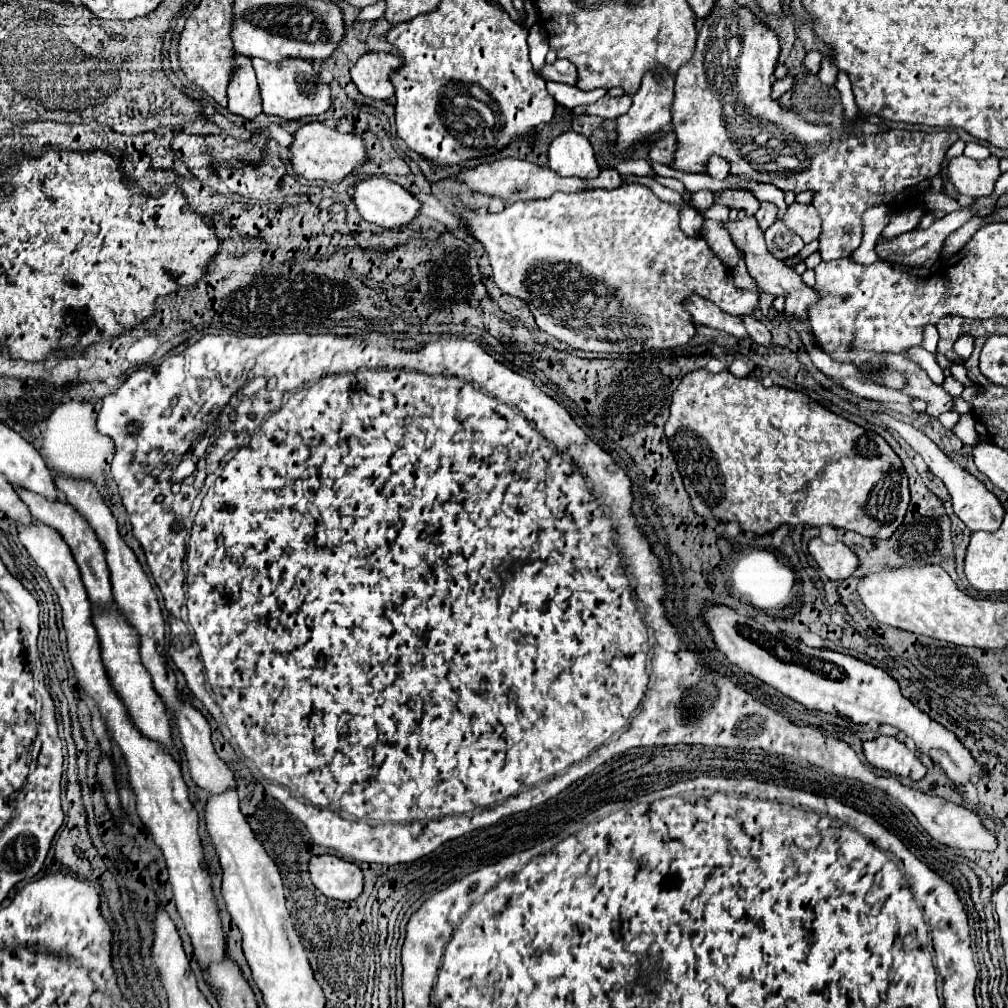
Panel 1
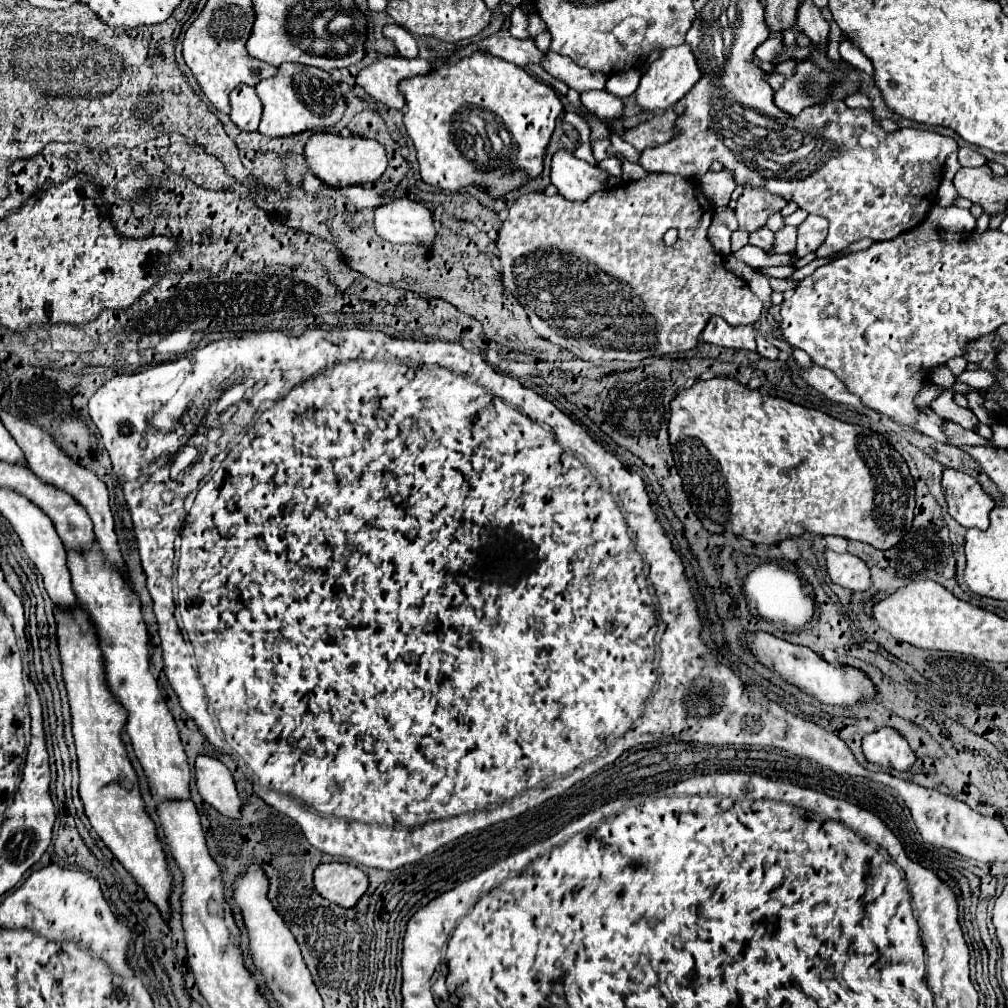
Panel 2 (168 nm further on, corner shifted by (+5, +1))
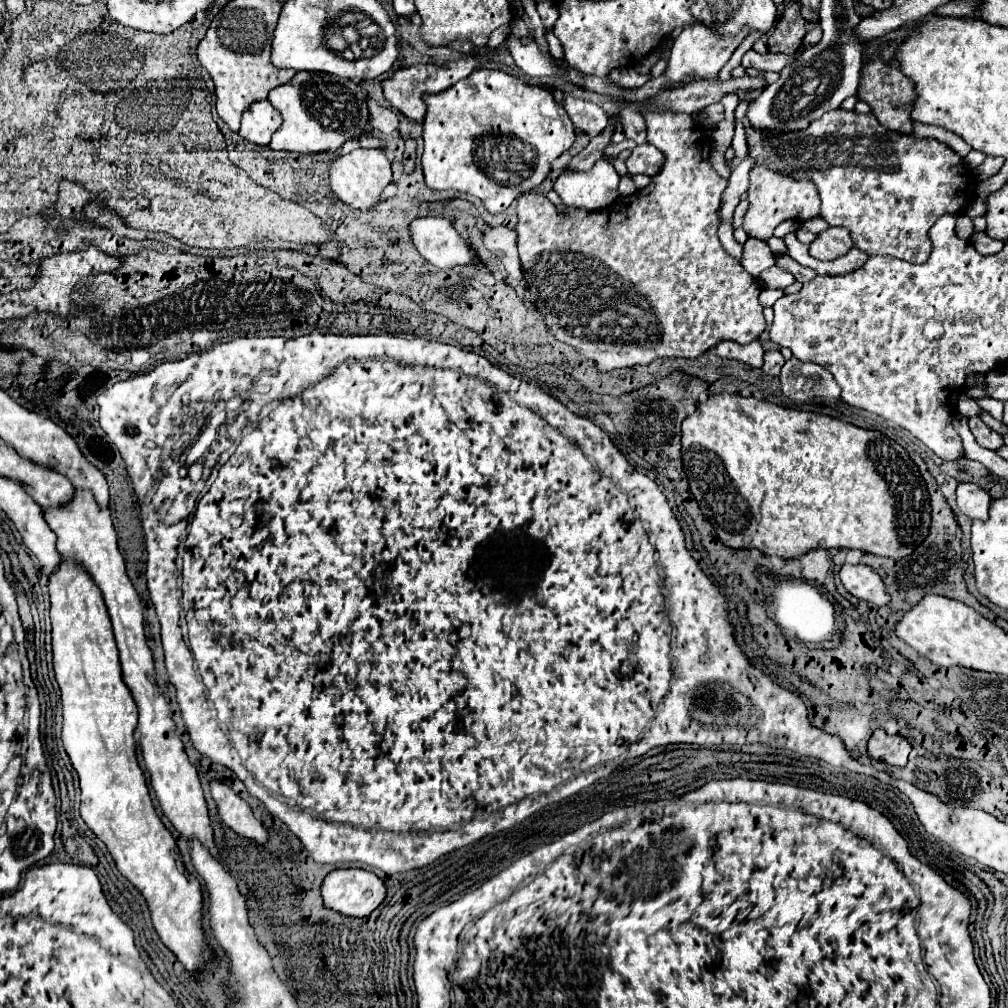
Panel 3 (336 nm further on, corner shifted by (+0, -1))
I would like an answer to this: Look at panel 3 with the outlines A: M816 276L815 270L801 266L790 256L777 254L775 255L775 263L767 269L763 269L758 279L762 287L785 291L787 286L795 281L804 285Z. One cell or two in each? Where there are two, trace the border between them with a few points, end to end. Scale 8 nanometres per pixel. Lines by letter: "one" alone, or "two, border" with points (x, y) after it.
A: two, border (775, 264), (786, 268), (795, 280)

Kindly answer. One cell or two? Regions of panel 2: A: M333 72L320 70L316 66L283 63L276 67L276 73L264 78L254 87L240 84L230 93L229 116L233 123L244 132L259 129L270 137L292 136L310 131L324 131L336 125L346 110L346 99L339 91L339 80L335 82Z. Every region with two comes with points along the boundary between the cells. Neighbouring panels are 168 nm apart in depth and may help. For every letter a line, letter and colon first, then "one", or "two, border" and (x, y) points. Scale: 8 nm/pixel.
A: two, border (254, 87), (261, 103), (258, 128)

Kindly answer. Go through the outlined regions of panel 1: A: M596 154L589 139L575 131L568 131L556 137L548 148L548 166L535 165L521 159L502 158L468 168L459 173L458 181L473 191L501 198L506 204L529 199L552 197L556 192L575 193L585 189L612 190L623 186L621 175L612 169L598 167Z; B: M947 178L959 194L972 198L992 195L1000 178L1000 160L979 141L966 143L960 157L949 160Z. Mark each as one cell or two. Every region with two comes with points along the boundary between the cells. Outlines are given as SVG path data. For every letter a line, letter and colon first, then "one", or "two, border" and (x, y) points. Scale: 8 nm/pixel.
A: two, border (549, 165), (553, 171), (562, 176), (576, 176), (586, 179), (593, 178), (600, 170)
B: two, border (963, 154), (977, 160), (991, 155)

